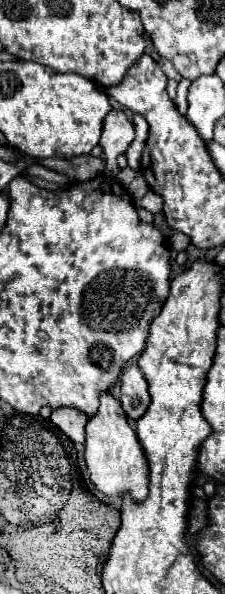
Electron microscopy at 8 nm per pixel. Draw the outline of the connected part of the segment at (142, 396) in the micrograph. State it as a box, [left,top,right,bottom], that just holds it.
[120,366,150,420]

